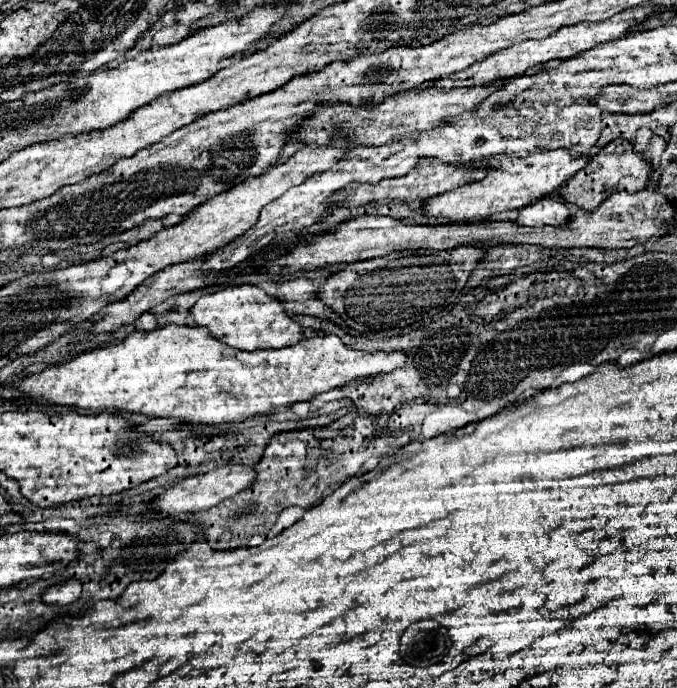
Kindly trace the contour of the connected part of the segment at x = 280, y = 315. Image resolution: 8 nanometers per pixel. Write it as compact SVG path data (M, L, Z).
M226 286L220 292L206 294L192 308L192 318L198 326L208 328L214 338L238 350L286 348L304 338L302 326L286 314L280 300L268 296L258 286Z

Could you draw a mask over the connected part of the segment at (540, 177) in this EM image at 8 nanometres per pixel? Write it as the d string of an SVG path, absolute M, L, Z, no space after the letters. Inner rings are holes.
M542 150L528 158L516 158L516 156L492 156L468 162L468 168L486 168L486 176L482 180L458 186L446 194L432 196L428 200L420 202L420 210L424 216L430 218L448 218L454 224L470 222L470 220L484 220L496 212L506 210L520 210L546 194L552 194L564 180L574 176L578 170L582 170L588 164L588 156L572 158L568 150Z

